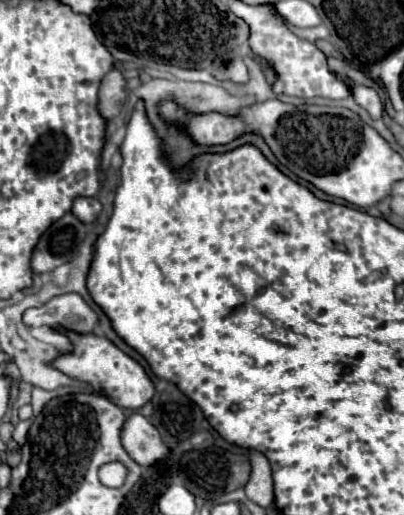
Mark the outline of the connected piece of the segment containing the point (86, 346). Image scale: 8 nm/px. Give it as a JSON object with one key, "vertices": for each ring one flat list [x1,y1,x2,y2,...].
{"vertices":[[67,332,67,336,75,344,75,348,71,354,59,356,53,362,55,368,59,368,61,372,65,372,71,378,89,382,97,392,103,392,111,402,115,402,117,406,121,406,125,410,137,410,153,398,155,386,149,380,149,376,145,374,145,370,141,368,141,364,137,360,133,360,131,356,127,356,123,350,119,350,111,340,99,338,95,334,79,336,79,334]]}

